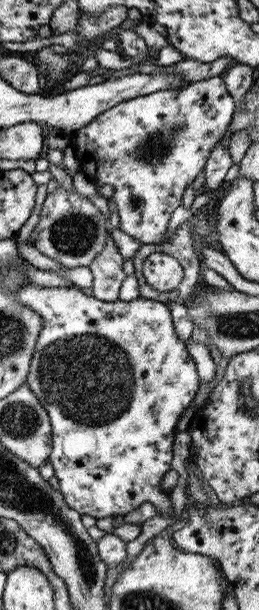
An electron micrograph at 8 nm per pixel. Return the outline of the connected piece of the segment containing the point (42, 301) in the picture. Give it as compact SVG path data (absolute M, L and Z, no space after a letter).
M32 283L25 284L18 292L17 299L34 309L43 318L43 327L35 344L34 354L30 363L30 370L26 384L32 389L40 404L47 410L51 422L51 435L53 438L53 449L48 462L54 466L55 477L60 484L62 496L66 504L80 515L88 515L95 519L108 518L112 515L124 517L132 510L140 507L143 503L151 503L158 507L164 519L176 516L172 506L171 490L162 490L160 483L164 475L171 470L174 452L172 445L177 430L179 418L194 400L199 388L199 374L194 359L187 351L185 342L178 339L172 323L172 315L168 307L156 300L138 297L130 302L115 300L104 302L92 295L86 296L83 289L75 288L48 288L47 286L33 286Z

